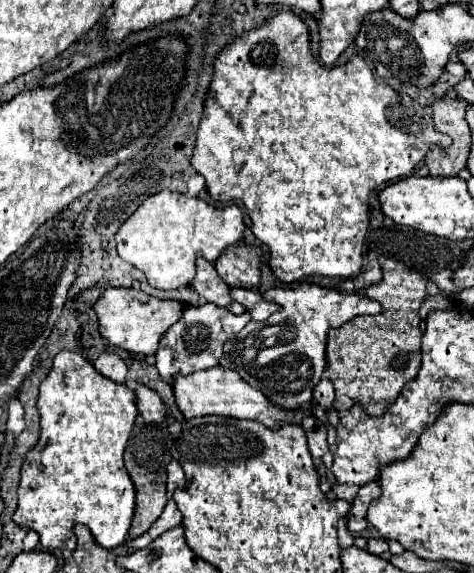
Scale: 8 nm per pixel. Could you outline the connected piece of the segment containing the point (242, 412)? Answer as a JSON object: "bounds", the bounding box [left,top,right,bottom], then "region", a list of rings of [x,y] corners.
{"bounds":[172,367,312,429],"region":[[[222,367],[202,369],[190,375],[176,375],[172,391],[174,391],[178,409],[186,419],[192,419],[198,415],[224,415],[224,417],[234,417],[234,419],[252,419],[252,421],[264,423],[270,429],[278,429],[282,421],[300,423],[302,417],[312,415],[310,411],[276,409],[274,405],[266,401],[266,397],[262,397],[262,393],[258,393],[258,389],[246,385],[246,381],[238,377],[238,373],[230,373],[228,369],[222,369]]]}

